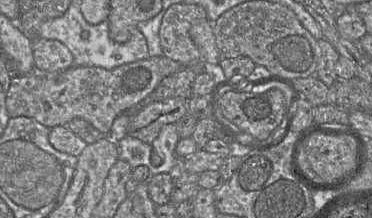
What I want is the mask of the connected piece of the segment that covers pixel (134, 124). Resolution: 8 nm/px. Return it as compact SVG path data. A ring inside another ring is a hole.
M166 98L152 102L137 112L126 111L131 115L127 135L151 144L164 125L175 123L187 114L187 100Z

